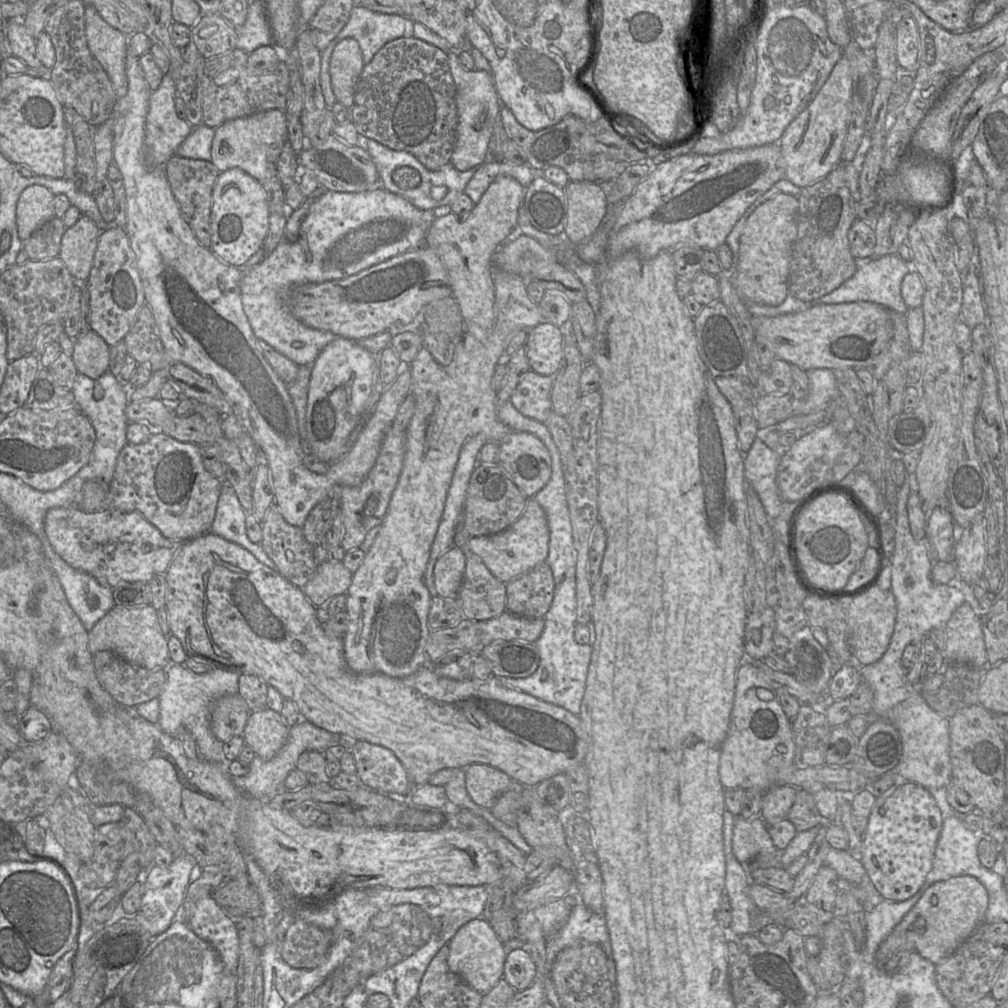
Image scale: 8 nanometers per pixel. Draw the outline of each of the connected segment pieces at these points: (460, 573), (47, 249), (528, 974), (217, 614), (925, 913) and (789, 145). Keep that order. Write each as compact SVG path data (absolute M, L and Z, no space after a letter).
M453 547L441 556L434 566L434 584L439 596L457 599L464 579L465 552Z
M53 217L27 240L23 241L23 248L31 260L47 260L57 257L61 248L61 240L67 227L62 218Z
M515 949L506 954L503 979L516 991L527 989L536 977L536 966L530 954Z
M211 532L204 533L193 539L182 542L171 563L165 578L167 591L165 595L165 608L167 610L167 623L170 634L176 636L187 655L201 663L207 663L212 668L234 670L239 673L255 675L264 680L267 685L276 688L280 694L291 700L297 706L302 719L328 732L338 734L341 738L351 741L364 740L372 744L381 745L391 750L404 766L409 780L413 786L428 783L429 779L439 770L466 769L472 764L487 764L506 773L512 781L519 782L526 787L535 787L538 783L557 774L565 774L577 765L583 765L587 754L587 733L579 716L566 709L542 701L532 695L516 689L509 689L501 683L500 679L491 676L486 680L470 678L458 681L439 676L433 666L427 664L413 675L406 678L393 678L382 673L356 674L349 670L345 656L342 637L330 637L319 622L315 607L305 596L303 589L289 582L278 571L262 564L256 557L242 546L226 540Z
M970 875L952 877L932 884L881 943L876 953L876 962L883 967L897 952L916 951L938 965L951 956L984 922L988 900L984 885Z
M841 58L816 97L786 128L778 145L784 178L804 188L824 178L840 162L847 135L852 98L849 61Z

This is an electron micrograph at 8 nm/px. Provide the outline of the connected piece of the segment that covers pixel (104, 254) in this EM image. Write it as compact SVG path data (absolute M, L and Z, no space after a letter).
M117 227L101 231L86 289L89 293L88 329L101 336L110 347L114 346L124 339L139 309L145 304L135 254L125 229Z

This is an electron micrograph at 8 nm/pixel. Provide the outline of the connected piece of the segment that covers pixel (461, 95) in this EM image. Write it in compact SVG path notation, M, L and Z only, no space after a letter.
M450 50L447 53L450 71L456 86L458 115L456 143L450 162L457 170L467 171L485 162L495 119L502 104L495 89L492 74L483 70L465 69L458 58L460 52Z

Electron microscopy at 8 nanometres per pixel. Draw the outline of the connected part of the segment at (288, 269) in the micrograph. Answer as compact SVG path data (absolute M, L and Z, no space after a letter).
M382 186L365 192L336 192L323 189L322 194L315 200L306 215L297 241L288 242L284 237L283 241L268 255L261 247L250 257L246 265L238 267L249 269L241 282L241 300L254 335L299 366L296 379L289 383L287 388L296 410L305 454L310 453L309 443L306 440L306 412L312 364L322 349L338 336L330 331L307 327L296 319L291 307L292 292L304 284L350 277L392 257L423 247L426 245L426 236L433 221L444 210L446 209L420 210L403 197L385 190Z

